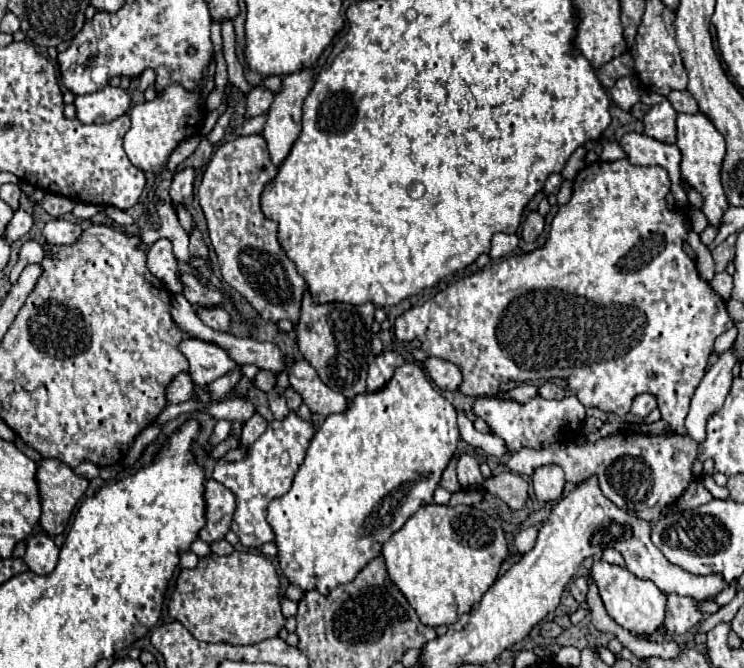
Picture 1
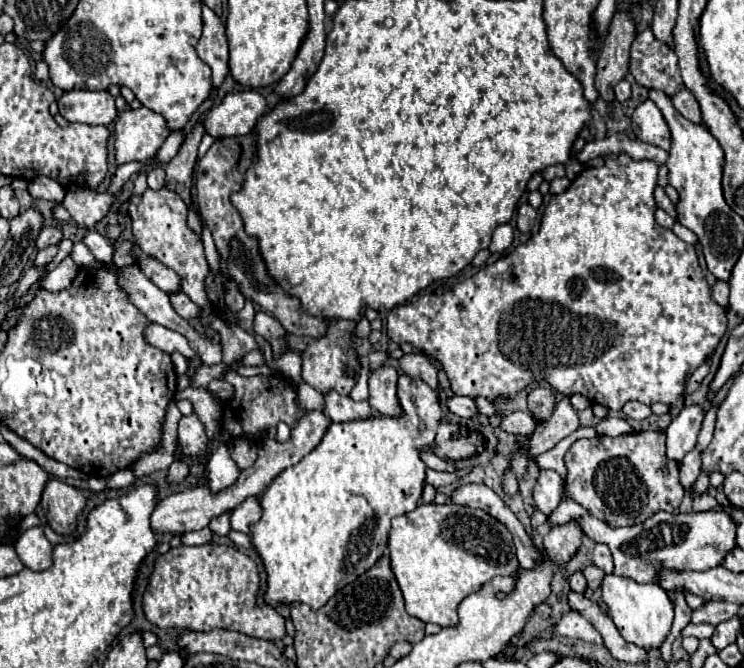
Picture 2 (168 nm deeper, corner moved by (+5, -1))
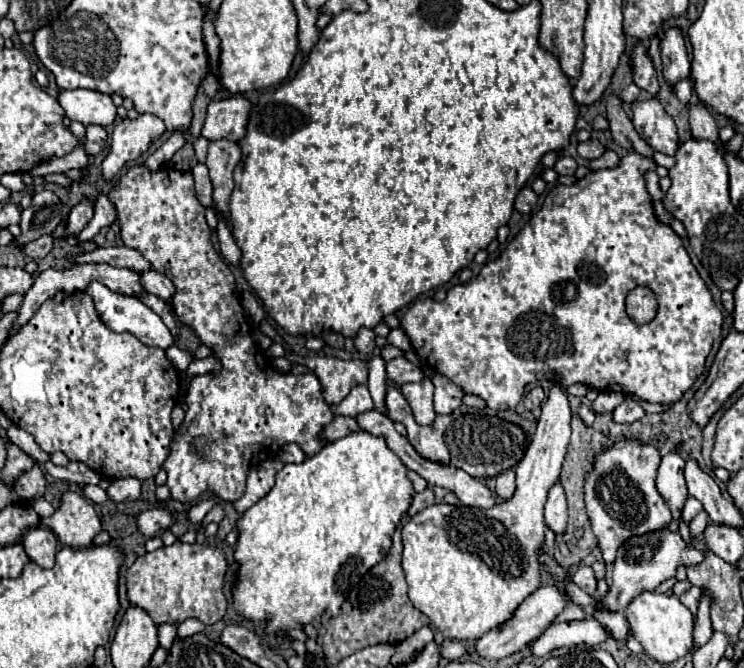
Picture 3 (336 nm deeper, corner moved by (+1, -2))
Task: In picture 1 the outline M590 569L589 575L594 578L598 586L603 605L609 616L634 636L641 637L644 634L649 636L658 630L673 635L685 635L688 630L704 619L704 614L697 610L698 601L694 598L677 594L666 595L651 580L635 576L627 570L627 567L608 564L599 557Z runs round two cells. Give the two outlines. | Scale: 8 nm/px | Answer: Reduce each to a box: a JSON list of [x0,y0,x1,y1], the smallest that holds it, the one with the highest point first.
[[590,558,667,637],[662,594,704,635]]

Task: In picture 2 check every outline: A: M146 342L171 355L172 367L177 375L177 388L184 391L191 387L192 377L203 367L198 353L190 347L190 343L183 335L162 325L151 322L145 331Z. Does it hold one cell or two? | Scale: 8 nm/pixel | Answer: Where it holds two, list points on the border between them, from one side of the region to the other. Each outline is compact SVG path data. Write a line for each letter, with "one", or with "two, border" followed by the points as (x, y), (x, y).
A: two, border (170, 354), (177, 351), (187, 360), (186, 370), (183, 374), (177, 376)

